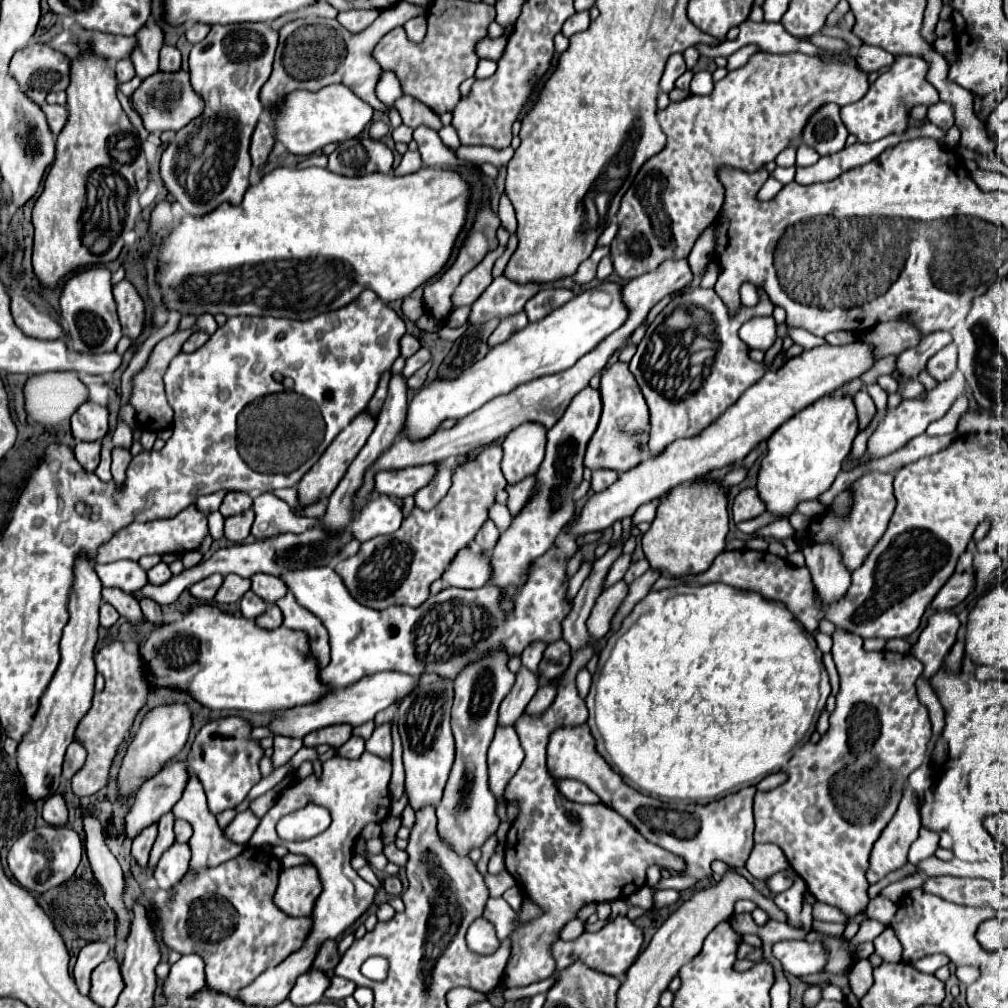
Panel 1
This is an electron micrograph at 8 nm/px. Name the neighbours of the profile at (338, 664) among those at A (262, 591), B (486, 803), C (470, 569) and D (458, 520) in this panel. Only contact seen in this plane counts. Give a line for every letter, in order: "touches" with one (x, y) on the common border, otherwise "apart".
A: touches (284, 583)
B: touches (482, 656)
C: touches (465, 587)
D: touches (371, 607)

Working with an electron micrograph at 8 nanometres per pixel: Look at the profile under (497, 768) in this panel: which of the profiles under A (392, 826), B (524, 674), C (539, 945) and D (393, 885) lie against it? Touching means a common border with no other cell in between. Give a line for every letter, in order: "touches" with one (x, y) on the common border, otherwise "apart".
A: apart
B: touches (505, 725)
C: touches (522, 760)
D: apart

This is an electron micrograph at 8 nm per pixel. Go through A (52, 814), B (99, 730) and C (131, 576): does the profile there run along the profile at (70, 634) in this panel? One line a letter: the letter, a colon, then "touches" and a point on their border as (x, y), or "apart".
A: touches (51, 792)
B: touches (82, 716)
C: touches (98, 575)

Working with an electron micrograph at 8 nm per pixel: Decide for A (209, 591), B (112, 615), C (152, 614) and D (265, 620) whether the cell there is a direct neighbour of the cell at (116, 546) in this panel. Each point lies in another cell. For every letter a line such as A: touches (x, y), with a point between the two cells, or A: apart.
A: apart
B: apart
C: apart
D: apart

